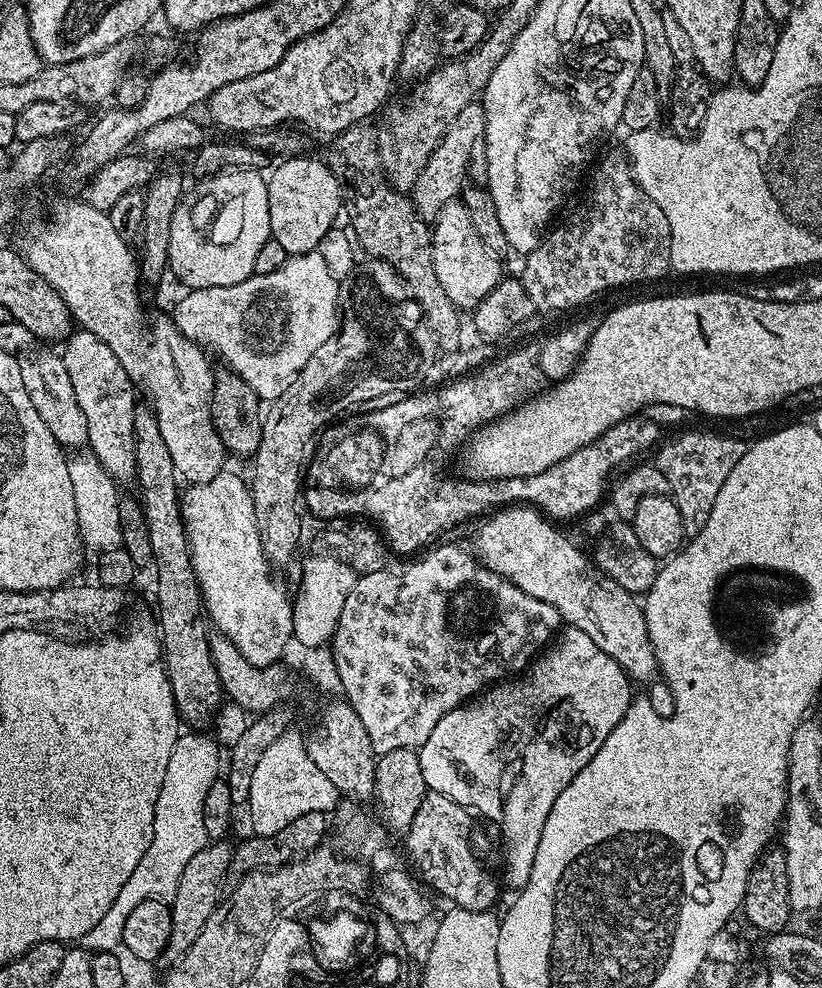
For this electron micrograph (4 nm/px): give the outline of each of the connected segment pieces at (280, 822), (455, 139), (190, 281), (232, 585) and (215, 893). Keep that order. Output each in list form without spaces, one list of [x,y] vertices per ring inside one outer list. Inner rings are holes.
[[[289,730],[267,747],[250,778],[246,809],[248,820],[252,823],[251,831],[257,836],[273,836],[278,834],[278,830],[290,826],[294,818],[302,818],[302,814],[331,813],[336,800],[338,801],[338,793],[334,783],[311,761],[305,737],[299,736],[296,730]]]
[[[478,102],[467,104],[455,116],[442,142],[435,148],[430,160],[423,167],[422,174],[416,179],[415,186],[410,189],[412,202],[424,219],[433,219],[445,204],[453,203],[463,193],[467,185],[468,166],[478,146],[476,138],[480,136],[480,130],[485,130],[483,105]]]
[[[251,168],[220,170],[213,176],[197,200],[177,204],[170,218],[167,267],[188,290],[234,286],[253,275],[258,250],[271,237],[267,179]]]
[[[221,470],[221,472],[214,477],[210,482],[205,484],[193,484],[187,491],[183,493],[180,501],[180,514],[184,519],[184,532],[188,535],[188,552],[192,556],[192,565],[196,571],[196,581],[200,584],[200,595],[202,597],[202,608],[206,613],[207,619],[210,621],[211,627],[217,632],[221,632],[238,648],[246,662],[254,665],[255,667],[269,667],[277,663],[281,658],[280,655],[284,652],[284,647],[287,646],[288,640],[293,639],[292,634],[292,600],[290,596],[284,593],[284,588],[271,576],[270,565],[264,551],[262,550],[262,542],[258,538],[258,526],[254,518],[254,502],[252,501],[252,494],[247,483],[244,484],[235,476],[234,473],[228,472],[229,470]]]
[[[227,839],[213,840],[204,849],[195,854],[194,858],[187,863],[178,881],[177,893],[170,901],[172,909],[172,929],[170,930],[170,942],[166,950],[160,955],[159,963],[171,966],[194,946],[194,938],[202,934],[202,926],[210,922],[210,914],[222,899],[220,887],[225,887],[228,879],[228,867],[232,861],[233,845]]]

